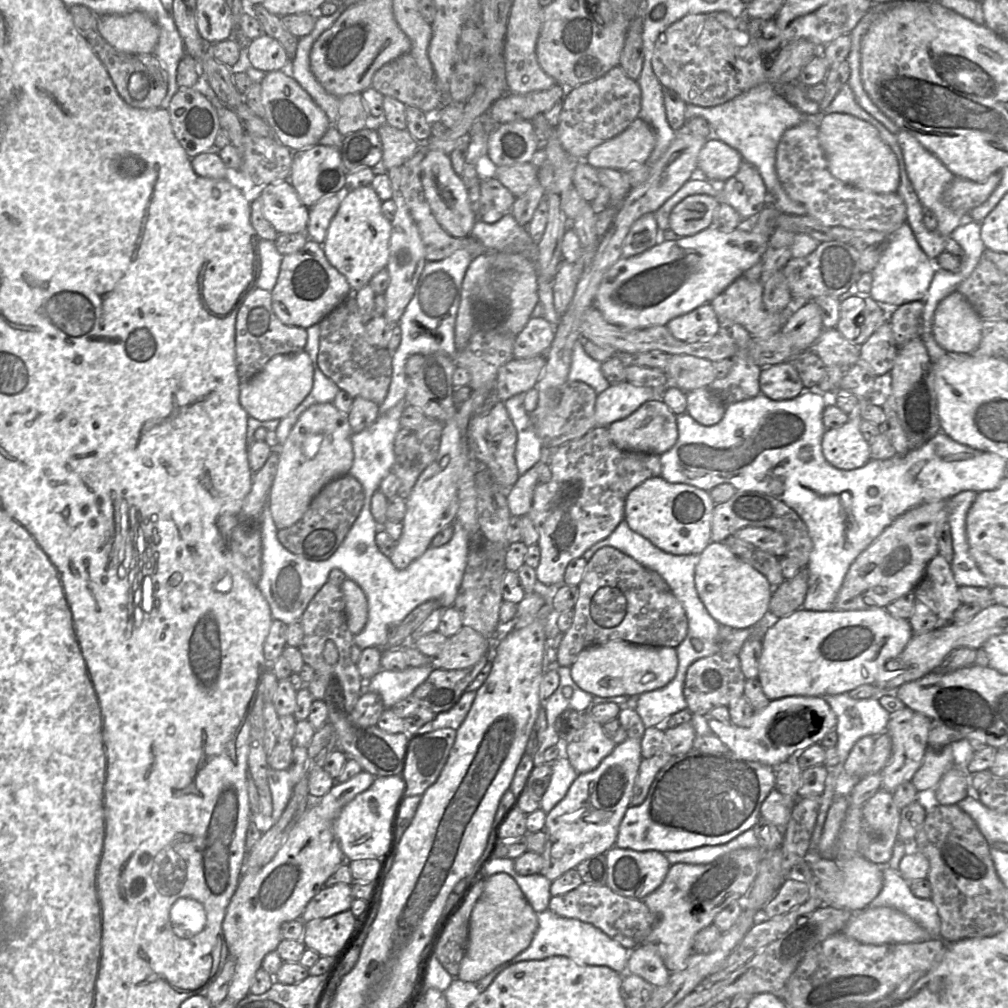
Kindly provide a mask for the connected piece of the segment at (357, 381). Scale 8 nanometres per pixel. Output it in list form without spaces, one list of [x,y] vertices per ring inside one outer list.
[[[349,295],[319,325],[318,365],[323,374],[353,398],[362,397],[381,405],[391,383],[392,353],[368,340],[355,296]]]

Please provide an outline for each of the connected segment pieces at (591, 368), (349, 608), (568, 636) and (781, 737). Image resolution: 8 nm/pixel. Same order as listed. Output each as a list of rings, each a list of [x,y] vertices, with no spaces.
[[[581,340],[574,344],[567,381],[580,381],[589,385],[596,394],[607,389],[610,383],[601,372],[601,363],[586,354]]]
[[[346,578],[340,586],[345,598],[347,625],[355,636],[365,627],[368,619],[368,602],[362,588],[353,580]]]
[[[602,547],[587,562],[578,587],[578,598],[573,607],[573,622],[563,634],[557,651],[557,665],[570,667],[587,648],[611,641],[625,641],[639,646],[676,648],[686,637],[687,617],[683,606],[669,592],[659,590],[651,581],[650,571],[630,556],[613,547]]]
[[[792,696],[770,701],[763,710],[754,711],[752,722],[748,727],[738,727],[731,722],[721,723],[708,717],[708,726],[712,734],[716,735],[730,752],[741,759],[760,762],[773,768],[791,756],[797,756],[801,750],[810,745],[819,743],[828,732],[835,730],[836,725],[837,716],[822,697]]]

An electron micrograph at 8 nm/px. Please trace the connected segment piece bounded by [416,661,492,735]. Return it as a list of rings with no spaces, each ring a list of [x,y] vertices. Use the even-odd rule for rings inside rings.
[[[488,661],[476,678],[469,684],[459,701],[448,711],[436,715],[434,720],[421,727],[416,735],[423,735],[441,728],[457,730],[465,720],[474,700],[476,691],[483,685],[492,669],[492,662]]]

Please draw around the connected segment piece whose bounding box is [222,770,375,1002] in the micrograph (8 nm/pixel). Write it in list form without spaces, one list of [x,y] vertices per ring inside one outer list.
[[[362,770],[348,781],[335,783],[321,799],[311,801],[269,863],[257,871],[243,872],[222,923],[229,955],[235,960],[228,999],[239,1002],[250,993],[251,983],[262,966],[263,958],[275,951],[282,940],[282,924],[300,919],[308,902],[324,887],[329,876],[346,862],[332,830],[333,822],[341,809],[367,790],[374,779],[372,774]]]

